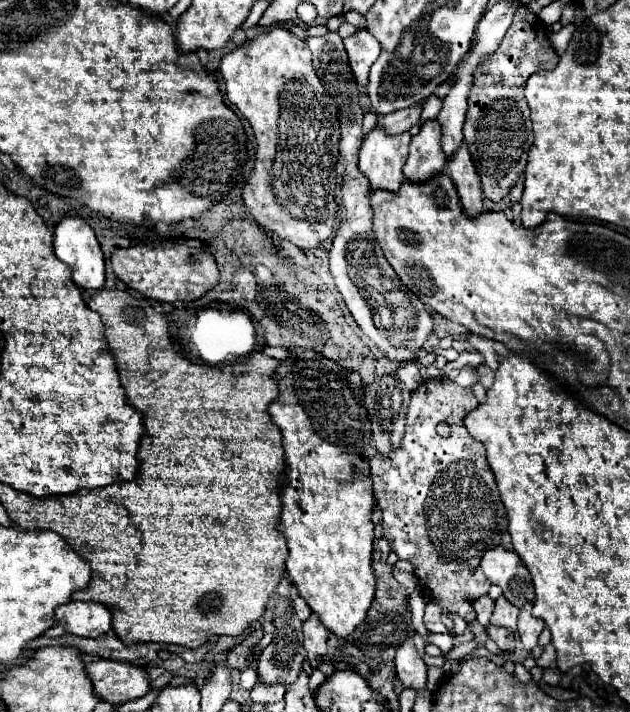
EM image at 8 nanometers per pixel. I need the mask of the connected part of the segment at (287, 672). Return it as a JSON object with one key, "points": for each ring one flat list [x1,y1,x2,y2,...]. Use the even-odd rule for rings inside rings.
{"points":[[279,598,275,604,275,636,273,642,259,654,259,660,255,662,257,678,261,684,291,684,297,680,297,674,303,670,305,662,305,648,303,648,303,632,301,622,293,612,293,606,289,600]]}

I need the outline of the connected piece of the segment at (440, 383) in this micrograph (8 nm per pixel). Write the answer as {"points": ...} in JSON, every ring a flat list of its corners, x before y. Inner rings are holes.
{"points":[[433,378,423,382,411,394,407,430,401,446,389,456,375,454,369,462,375,500,383,512,383,536,391,542,393,550,401,560,411,562,413,574,419,586,425,590,429,602,441,604,445,614,457,614,465,622,477,618,473,602,475,598,485,596,491,586,491,582,483,576,479,568,481,556,489,548,499,546,501,534,503,530,507,530,505,508,499,498,495,476,487,464,485,448,479,444,479,440,473,440,473,436,463,426,465,414,477,404,479,402,471,388,463,388,449,378],[439,422,447,422,453,428,449,438,441,438,435,432,435,426]]}

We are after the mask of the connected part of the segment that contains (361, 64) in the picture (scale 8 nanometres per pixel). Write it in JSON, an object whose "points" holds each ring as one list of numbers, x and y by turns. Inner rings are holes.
{"points":[[359,30,353,36,343,38,343,44,349,54,349,64,351,64,351,70,353,70,357,84,365,86,367,76,369,76,369,68,379,58,379,52,381,52,377,40,369,32]]}

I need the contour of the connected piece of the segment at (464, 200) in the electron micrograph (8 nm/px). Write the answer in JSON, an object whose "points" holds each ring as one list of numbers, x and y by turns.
{"points":[[461,142,461,148,447,160,445,172,453,178,463,210,469,216,475,216,483,212,483,188,481,188,481,178,477,176,477,168,473,164,469,144]]}

